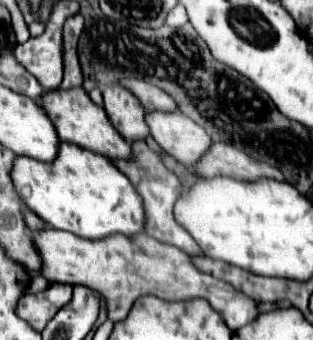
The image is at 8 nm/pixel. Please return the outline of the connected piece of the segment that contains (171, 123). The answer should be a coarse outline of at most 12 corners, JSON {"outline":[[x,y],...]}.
{"outline":[[153,111],[159,147],[189,169],[213,145],[183,113]]}

